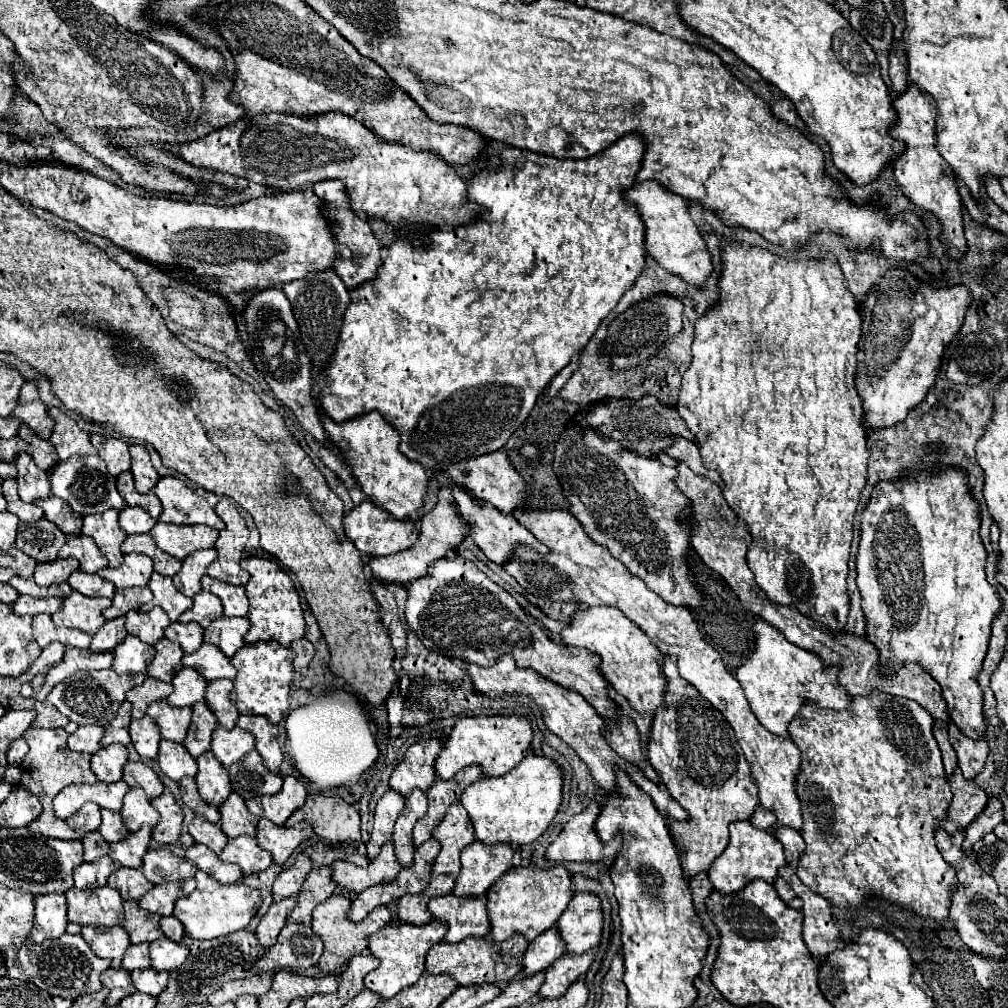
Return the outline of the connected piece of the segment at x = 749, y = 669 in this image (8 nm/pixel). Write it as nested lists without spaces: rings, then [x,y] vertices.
[[[762,619],[754,623],[754,631],[756,651],[744,661],[742,667],[738,667],[736,679],[744,689],[752,713],[770,733],[792,739],[788,733],[788,725],[806,703],[816,703],[818,707],[834,711],[850,707],[846,691],[842,691],[842,687],[834,687],[834,679],[830,679],[830,675],[822,671],[822,663],[818,663],[818,657],[810,655],[810,651],[794,647],[780,631],[774,631]]]

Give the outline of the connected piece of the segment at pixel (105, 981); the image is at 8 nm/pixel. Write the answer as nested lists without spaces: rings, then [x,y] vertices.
[[[108,969],[102,973],[102,985],[110,989],[110,995],[106,997],[106,1005],[118,1005],[124,997],[136,991],[132,985],[130,973],[126,969]]]

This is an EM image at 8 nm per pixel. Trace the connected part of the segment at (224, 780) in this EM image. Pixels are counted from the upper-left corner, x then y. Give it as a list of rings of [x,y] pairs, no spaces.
[[[206,751],[196,761],[198,761],[196,783],[202,799],[214,805],[222,805],[232,793],[226,767],[214,757],[212,751]]]

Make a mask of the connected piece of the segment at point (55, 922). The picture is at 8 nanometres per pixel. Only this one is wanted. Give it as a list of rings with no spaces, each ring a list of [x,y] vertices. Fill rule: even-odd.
[[[38,895],[36,903],[36,923],[32,929],[32,941],[42,943],[46,939],[56,939],[66,931],[66,897],[64,895]]]

